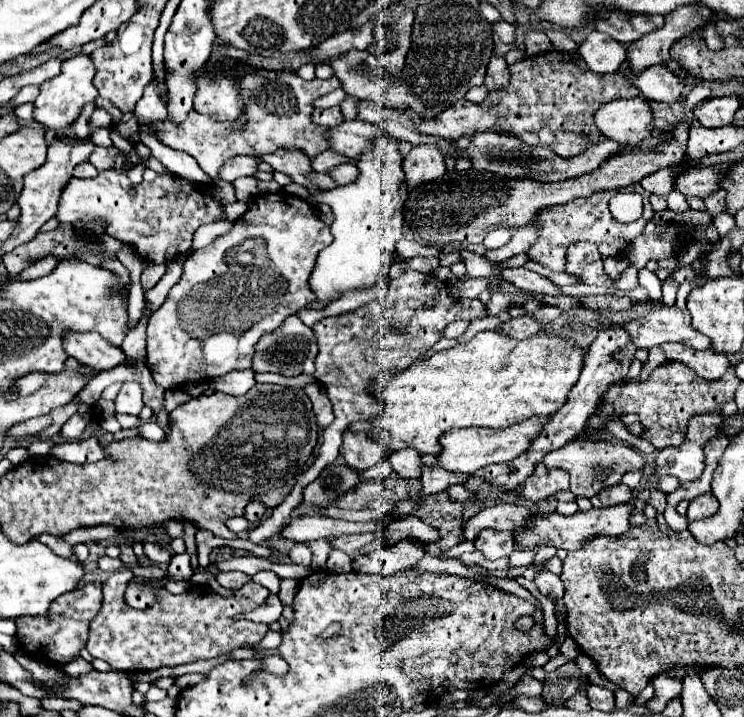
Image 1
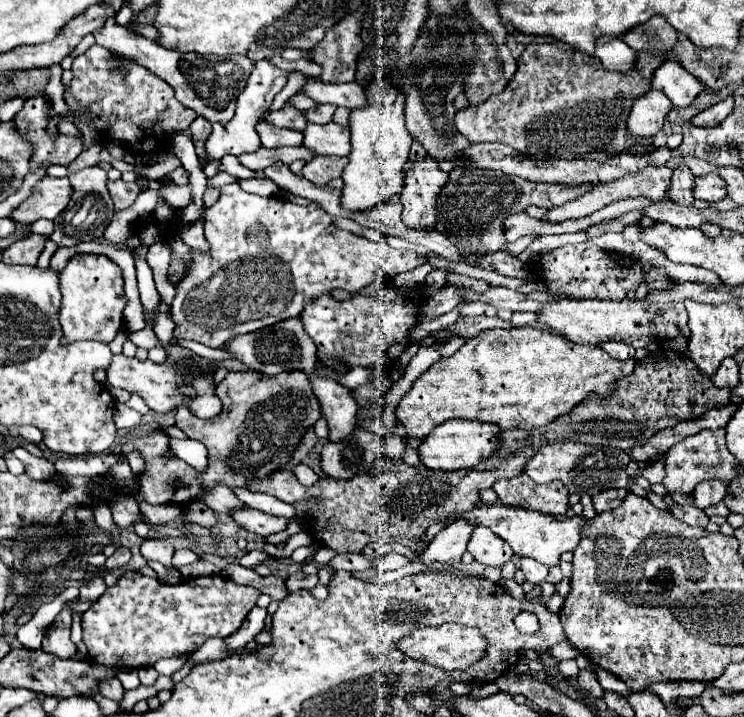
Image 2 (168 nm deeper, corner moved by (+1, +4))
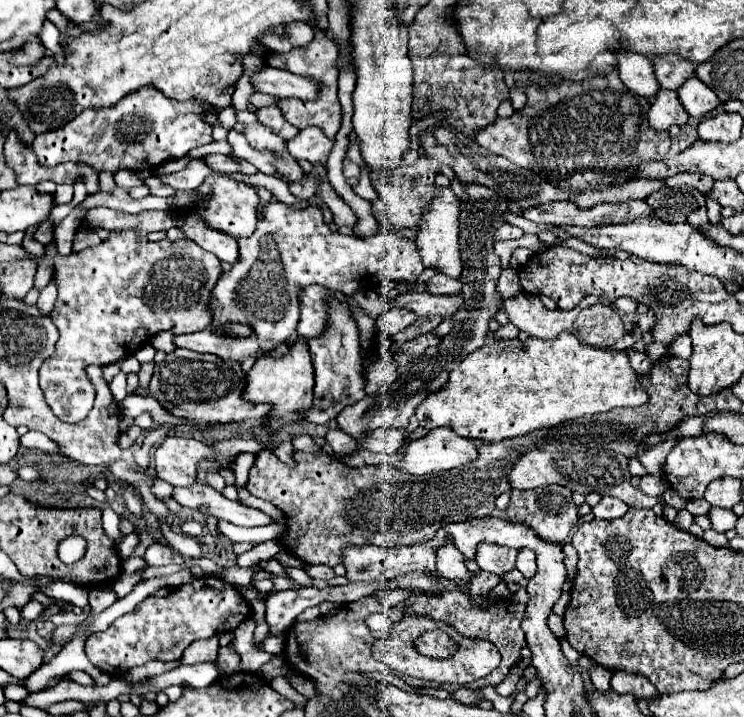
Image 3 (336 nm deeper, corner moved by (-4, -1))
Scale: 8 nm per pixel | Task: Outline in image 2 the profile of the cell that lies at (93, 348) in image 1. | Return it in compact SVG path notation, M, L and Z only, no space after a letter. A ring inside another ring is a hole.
M171 345L167 347L167 361L165 363L153 363L153 361L137 361L135 357L129 359L125 355L113 355L113 361L107 369L107 383L111 387L121 387L129 391L131 395L139 395L151 411L155 413L171 413L179 405L187 405L189 411L199 417L199 419L213 419L215 415L221 413L221 401L215 395L215 383L213 383L213 373L217 371L215 361L201 359L193 351L181 347L181 345ZM181 385L191 385L195 389L193 395L183 395L179 391Z

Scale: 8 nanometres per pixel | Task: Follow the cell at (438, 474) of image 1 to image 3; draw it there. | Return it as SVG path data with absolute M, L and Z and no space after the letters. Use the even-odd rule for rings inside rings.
M558 484L544 486L538 490L512 490L506 514L512 522L528 524L544 540L560 542L560 544L568 542L568 536L574 530L576 520L578 520L578 508L572 502L572 492L568 488L558 486Z

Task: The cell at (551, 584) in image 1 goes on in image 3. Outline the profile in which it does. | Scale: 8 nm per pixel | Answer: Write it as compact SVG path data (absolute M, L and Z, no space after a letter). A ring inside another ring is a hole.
M528 548L520 550L518 552L518 560L516 560L516 568L526 576L526 578L532 578L534 572L536 572L536 554Z

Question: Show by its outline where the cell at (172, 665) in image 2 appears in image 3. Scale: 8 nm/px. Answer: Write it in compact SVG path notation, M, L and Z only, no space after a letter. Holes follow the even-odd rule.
M218 636L208 638L208 640L196 640L192 642L182 658L178 660L180 664L194 664L194 662L206 662L206 660L214 660L218 656Z

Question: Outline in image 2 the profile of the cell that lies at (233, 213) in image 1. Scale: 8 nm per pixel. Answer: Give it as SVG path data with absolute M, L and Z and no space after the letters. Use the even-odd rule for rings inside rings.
M199 223L197 227L185 227L185 231L181 231L179 235L193 249L199 249L199 251L209 253L209 243L207 243L207 239L203 239L203 223Z

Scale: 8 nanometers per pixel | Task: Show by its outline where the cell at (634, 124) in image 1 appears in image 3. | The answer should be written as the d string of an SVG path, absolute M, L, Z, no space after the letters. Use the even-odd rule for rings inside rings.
M660 90L654 98L654 104L648 112L648 122L654 130L668 130L674 124L684 124L688 120L686 110L682 108L676 92Z

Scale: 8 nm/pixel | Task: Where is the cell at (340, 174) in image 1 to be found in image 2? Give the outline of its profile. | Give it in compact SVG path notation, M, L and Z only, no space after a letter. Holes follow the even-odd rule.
M313 157L309 163L305 163L301 175L315 183L315 185L327 185L331 179L341 177L343 167L349 163L347 157Z

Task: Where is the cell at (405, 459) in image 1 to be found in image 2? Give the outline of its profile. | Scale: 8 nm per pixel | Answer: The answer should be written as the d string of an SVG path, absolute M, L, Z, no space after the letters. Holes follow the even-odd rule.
M385 435L383 451L385 451L387 457L399 461L403 457L403 437L399 437L399 435Z

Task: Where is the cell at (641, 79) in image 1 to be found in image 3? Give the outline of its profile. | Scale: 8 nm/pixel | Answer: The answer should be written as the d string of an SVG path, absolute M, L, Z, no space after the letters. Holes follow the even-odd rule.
M696 76L686 80L686 84L682 84L682 88L678 88L678 98L680 98L682 106L686 108L686 112L694 118L700 118L720 106L718 96Z

